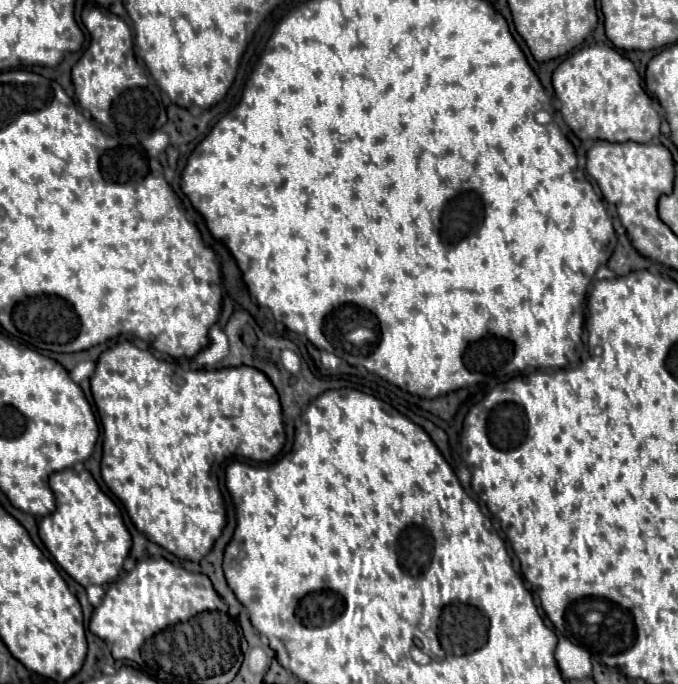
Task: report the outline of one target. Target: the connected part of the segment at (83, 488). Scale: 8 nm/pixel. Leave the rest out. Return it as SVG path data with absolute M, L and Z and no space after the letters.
M64 469L52 473L50 487L56 497L56 511L46 515L38 527L46 549L52 553L56 563L84 587L114 581L132 549L132 535L116 501L100 489L96 479L86 469Z

